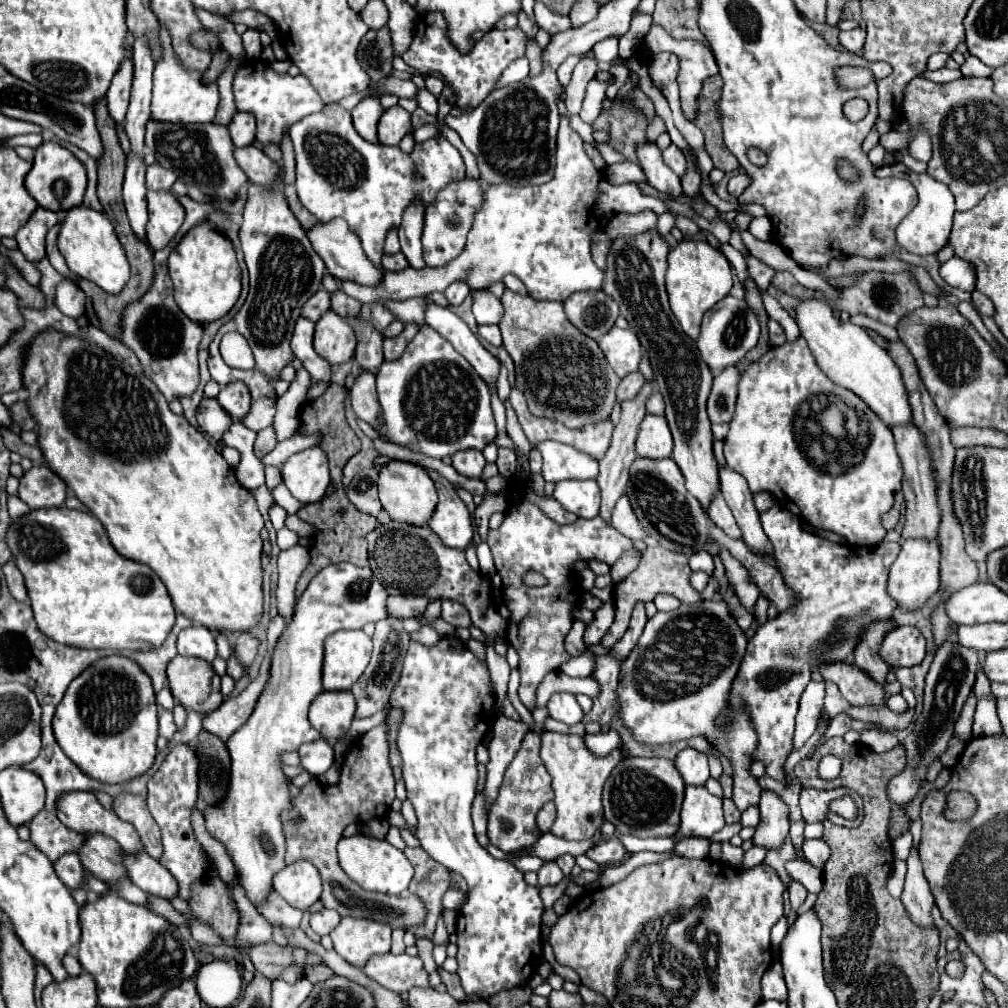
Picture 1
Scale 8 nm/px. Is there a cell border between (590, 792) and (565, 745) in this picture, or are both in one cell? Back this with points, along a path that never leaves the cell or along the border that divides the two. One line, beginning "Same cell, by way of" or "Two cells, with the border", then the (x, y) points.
Same cell, by way of (582, 797)

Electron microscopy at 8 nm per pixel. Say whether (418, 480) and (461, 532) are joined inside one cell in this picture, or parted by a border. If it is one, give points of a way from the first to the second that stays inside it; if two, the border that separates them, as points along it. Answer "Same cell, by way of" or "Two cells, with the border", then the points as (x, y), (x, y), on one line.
Two cells, with the border (427, 525), (427, 523), (430, 521), (430, 518), (434, 515), (439, 500), (434, 481), (430, 478), (428, 471)

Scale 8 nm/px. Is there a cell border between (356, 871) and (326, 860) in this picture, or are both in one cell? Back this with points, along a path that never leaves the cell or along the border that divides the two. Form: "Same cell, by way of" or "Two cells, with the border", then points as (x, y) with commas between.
Two cells, with the border (343, 838), (337, 845), (338, 862), (340, 863), (340, 868), (342, 868), (352, 882), (355, 882), (364, 890), (382, 894), (396, 895), (409, 889)

